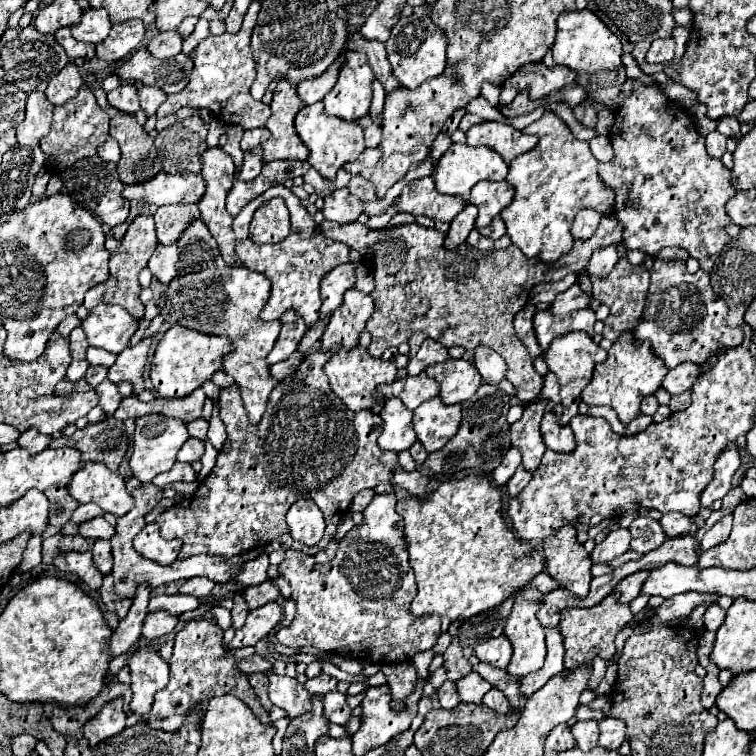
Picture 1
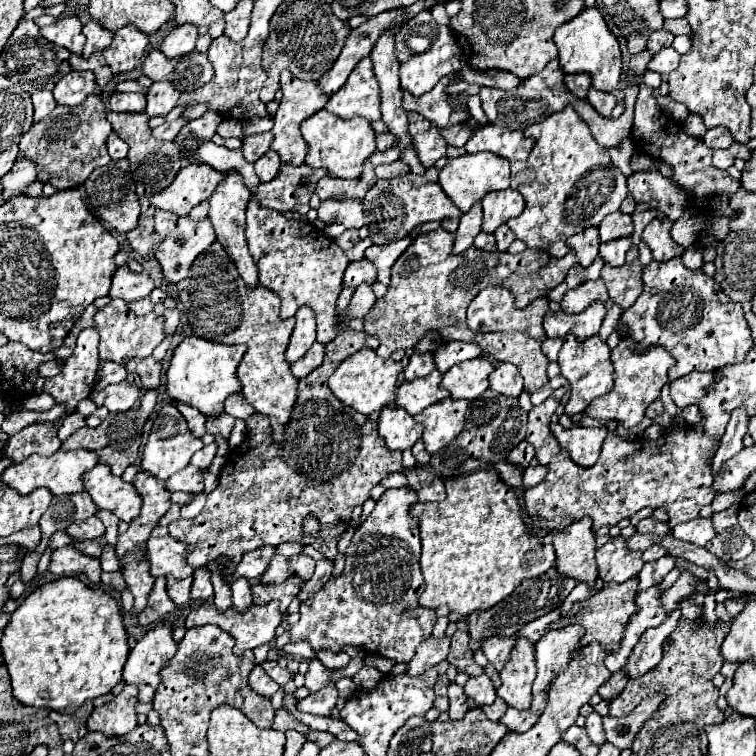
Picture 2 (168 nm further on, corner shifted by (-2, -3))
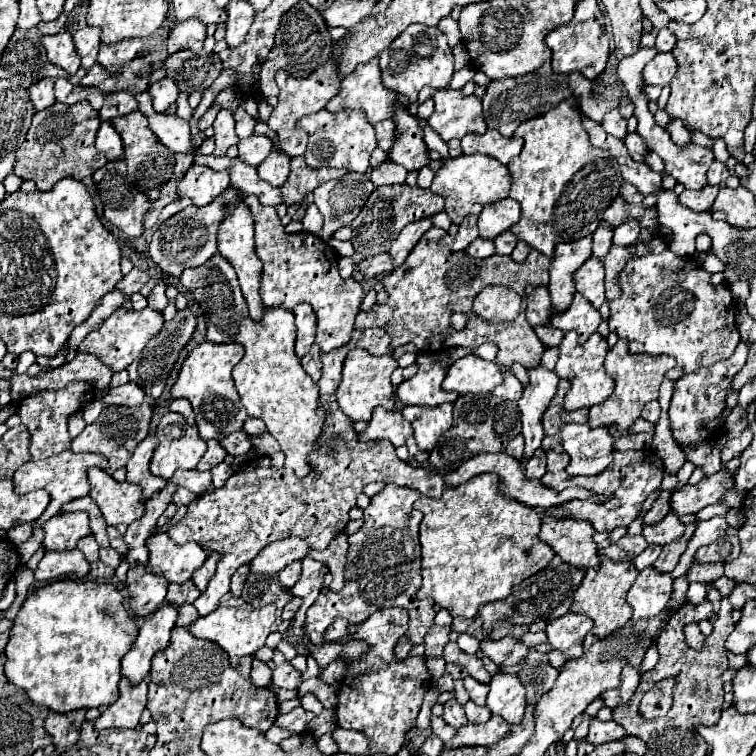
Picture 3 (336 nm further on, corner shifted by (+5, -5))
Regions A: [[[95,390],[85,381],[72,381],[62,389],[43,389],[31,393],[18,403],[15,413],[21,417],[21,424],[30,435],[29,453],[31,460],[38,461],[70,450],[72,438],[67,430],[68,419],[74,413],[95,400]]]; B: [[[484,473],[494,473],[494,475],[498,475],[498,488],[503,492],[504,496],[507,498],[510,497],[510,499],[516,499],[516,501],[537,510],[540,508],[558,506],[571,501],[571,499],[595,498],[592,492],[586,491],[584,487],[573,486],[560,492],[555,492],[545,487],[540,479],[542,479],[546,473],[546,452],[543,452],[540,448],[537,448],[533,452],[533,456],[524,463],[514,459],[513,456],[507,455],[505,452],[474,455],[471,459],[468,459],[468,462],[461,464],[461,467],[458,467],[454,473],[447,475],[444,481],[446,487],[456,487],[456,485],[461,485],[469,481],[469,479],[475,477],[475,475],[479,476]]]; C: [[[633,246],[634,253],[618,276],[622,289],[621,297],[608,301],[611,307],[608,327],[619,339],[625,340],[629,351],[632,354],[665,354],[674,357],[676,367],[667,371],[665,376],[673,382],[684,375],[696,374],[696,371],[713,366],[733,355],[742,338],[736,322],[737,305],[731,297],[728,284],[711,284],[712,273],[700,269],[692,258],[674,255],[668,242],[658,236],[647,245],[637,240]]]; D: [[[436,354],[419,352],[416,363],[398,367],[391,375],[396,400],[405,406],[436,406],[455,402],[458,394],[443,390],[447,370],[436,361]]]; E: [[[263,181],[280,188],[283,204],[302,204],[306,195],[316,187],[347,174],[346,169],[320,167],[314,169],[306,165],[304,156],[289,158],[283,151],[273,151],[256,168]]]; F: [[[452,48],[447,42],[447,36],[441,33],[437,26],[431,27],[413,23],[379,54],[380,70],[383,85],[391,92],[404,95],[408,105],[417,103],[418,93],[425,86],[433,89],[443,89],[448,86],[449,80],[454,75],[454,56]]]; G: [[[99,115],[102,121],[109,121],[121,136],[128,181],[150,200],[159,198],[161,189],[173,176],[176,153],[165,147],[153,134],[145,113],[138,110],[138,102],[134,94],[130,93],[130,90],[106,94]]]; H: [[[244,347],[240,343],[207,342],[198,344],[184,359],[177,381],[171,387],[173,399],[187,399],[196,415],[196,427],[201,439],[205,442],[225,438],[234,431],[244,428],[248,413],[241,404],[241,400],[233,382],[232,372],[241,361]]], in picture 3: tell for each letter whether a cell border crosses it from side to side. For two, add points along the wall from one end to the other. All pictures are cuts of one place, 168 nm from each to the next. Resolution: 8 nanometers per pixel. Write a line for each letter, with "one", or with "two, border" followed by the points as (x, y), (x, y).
A: one
B: two, border (523, 463), (523, 473), (531, 479), (539, 480)
C: one
D: two, border (417, 362), (417, 370), (395, 387)
E: two, border (291, 158), (287, 177), (280, 187)
F: one
G: two, border (137, 110), (114, 117), (110, 122)
H: one

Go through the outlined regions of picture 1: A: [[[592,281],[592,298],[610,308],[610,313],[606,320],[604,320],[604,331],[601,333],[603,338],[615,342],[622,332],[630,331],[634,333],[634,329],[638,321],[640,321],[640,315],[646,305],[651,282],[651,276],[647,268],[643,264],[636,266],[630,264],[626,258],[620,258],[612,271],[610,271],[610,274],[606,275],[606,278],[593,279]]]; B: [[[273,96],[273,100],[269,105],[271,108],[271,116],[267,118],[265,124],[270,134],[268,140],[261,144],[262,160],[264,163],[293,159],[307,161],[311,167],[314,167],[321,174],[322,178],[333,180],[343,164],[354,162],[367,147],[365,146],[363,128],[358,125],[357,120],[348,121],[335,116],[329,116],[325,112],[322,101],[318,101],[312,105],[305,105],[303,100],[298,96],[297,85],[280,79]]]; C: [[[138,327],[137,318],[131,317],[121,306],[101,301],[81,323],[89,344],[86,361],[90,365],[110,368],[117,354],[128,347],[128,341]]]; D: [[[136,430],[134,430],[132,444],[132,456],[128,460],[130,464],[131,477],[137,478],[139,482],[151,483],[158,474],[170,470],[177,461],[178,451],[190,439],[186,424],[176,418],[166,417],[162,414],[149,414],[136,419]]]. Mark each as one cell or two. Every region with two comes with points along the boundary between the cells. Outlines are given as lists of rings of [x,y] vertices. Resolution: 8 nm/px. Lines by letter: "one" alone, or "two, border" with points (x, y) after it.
A: one
B: two, border (305, 105), (295, 114), (293, 124), (297, 136), (308, 151), (307, 161)
C: two, border (89, 346), (92, 345), (116, 355)
D: one

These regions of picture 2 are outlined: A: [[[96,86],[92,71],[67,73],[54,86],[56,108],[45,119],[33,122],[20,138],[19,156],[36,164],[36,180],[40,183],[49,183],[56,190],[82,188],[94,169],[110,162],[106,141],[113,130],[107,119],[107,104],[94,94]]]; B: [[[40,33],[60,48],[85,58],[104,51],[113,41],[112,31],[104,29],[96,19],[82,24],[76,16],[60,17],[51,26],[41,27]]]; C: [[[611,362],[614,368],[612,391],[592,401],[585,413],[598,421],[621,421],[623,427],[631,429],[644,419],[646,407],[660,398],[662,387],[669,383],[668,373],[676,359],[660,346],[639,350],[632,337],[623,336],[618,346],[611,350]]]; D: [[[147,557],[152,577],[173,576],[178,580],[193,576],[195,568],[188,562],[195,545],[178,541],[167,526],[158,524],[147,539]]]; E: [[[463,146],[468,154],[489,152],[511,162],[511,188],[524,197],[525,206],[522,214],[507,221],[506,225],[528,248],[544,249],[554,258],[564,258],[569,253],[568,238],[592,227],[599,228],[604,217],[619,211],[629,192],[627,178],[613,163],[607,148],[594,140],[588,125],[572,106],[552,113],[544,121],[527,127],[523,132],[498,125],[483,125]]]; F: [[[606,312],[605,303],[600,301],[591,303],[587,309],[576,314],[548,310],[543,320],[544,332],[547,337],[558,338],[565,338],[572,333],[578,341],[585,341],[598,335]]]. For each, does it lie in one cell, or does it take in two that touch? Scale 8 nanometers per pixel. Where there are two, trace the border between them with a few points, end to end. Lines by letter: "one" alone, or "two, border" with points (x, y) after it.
A: two, border (93, 94), (91, 93), (80, 104), (75, 106), (57, 104)
B: two, border (83, 24), (81, 26), (81, 32), (85, 37), (82, 47), (83, 55)
C: one
D: one
E: two, border (522, 134), (530, 137), (533, 140), (533, 144), (528, 156), (524, 160), (511, 162)
F: one

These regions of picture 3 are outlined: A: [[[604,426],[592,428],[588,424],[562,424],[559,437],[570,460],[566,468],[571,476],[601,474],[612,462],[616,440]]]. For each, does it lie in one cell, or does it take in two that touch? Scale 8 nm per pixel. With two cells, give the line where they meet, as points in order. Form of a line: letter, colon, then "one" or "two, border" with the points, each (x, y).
A: one

